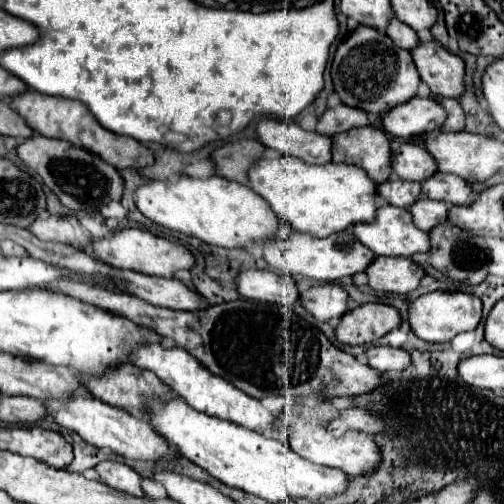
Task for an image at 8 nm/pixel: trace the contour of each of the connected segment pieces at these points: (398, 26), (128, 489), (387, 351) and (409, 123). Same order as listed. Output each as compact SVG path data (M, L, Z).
M390 18L390 22L388 22L388 26L386 26L384 32L386 32L388 38L392 38L392 42L396 46L406 48L406 50L410 50L412 46L416 46L416 42L418 42L416 32L410 26L406 26L400 20L396 20L396 18Z
M106 460L106 462L100 462L96 466L96 472L100 474L100 478L116 488L116 490L122 490L126 494L132 494L132 496L138 496L138 498L144 498L144 490L142 490L142 476L138 472L134 472L130 466L122 464L122 462L112 462L112 460Z
M372 346L366 350L366 358L368 358L368 366L378 372L400 372L410 362L406 350L392 346Z
M414 96L382 114L380 120L384 132L398 138L410 138L438 130L446 120L446 112L436 100Z

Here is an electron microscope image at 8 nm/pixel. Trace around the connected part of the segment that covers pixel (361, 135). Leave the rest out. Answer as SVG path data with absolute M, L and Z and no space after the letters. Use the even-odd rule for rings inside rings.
M374 126L352 128L332 136L332 162L346 162L364 168L376 182L390 178L390 142L386 134Z

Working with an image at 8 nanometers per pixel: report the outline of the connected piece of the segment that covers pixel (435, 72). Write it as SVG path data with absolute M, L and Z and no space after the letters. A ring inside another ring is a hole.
M432 38L430 42L418 42L418 46L410 50L410 54L418 68L420 80L424 84L428 84L432 94L440 94L440 96L448 96L448 98L462 96L462 92L464 92L464 62L460 56L448 52L436 38Z

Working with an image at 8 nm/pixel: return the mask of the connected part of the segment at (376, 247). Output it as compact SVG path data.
M390 204L378 206L374 222L356 224L354 236L364 246L368 246L376 256L412 256L416 252L428 252L428 248L430 248L428 232L422 232L412 224L410 212L406 208L398 208L398 206L390 206Z

